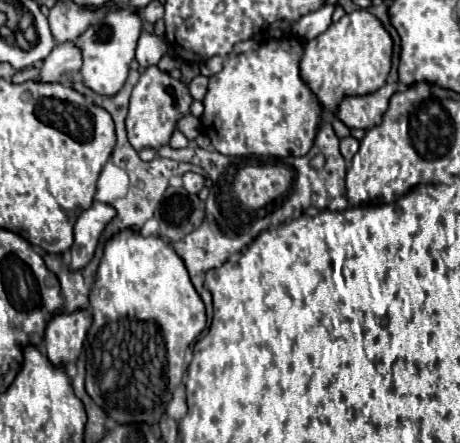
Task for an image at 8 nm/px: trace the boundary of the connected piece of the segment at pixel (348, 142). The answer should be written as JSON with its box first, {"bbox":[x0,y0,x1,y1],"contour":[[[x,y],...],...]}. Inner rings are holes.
{"bbox":[340,136,358,164],"contour":[[[352,136],[342,138],[342,140],[340,140],[340,152],[342,152],[342,156],[346,158],[346,162],[350,164],[352,156],[358,152],[358,140],[356,140],[356,138],[352,138]]]}

